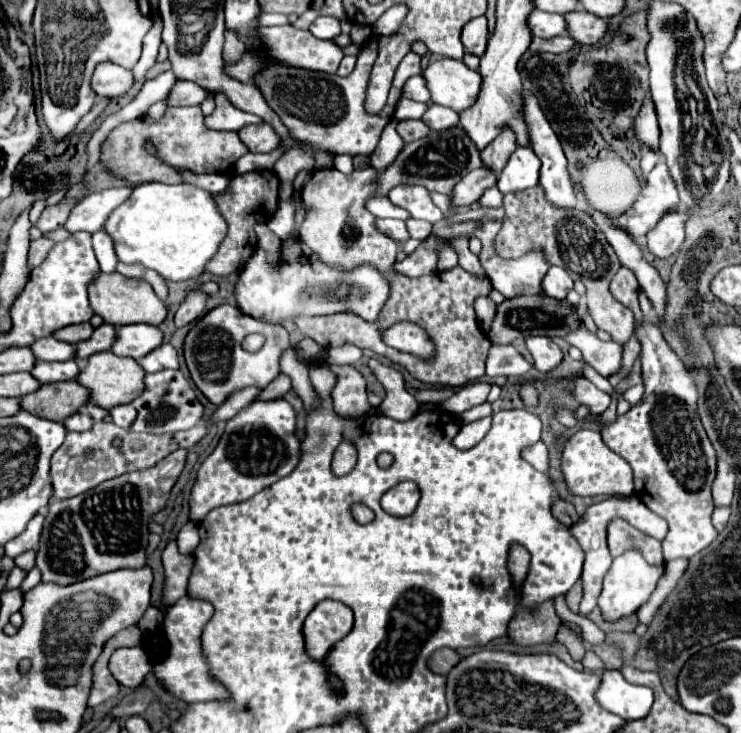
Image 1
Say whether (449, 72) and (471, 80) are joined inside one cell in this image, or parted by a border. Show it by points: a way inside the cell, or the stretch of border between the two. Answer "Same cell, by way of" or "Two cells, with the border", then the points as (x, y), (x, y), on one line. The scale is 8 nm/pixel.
Same cell, by way of (460, 73)

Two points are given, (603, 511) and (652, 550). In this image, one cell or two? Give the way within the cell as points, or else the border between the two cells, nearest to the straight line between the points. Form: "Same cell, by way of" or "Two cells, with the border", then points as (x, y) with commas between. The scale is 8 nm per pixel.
Two cells, with the border (613, 557), (608, 548), (607, 529), (617, 519), (624, 519), (629, 525), (641, 529), (644, 534), (661, 541)

